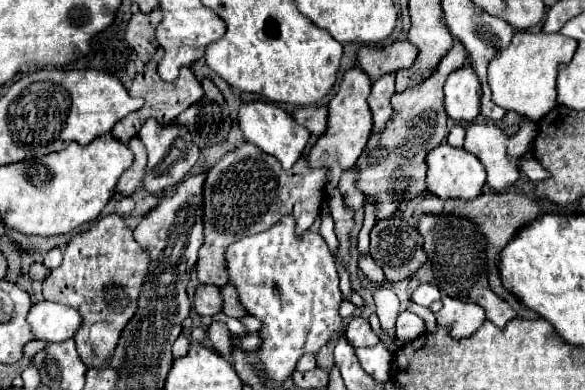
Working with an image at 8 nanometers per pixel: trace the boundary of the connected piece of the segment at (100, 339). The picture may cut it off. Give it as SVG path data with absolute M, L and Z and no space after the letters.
M109 214L91 224L89 230L75 234L59 268L43 282L43 298L75 308L81 314L81 330L73 336L77 354L87 368L107 366L121 330L137 312L141 288L149 276L149 252L133 238L119 214Z

